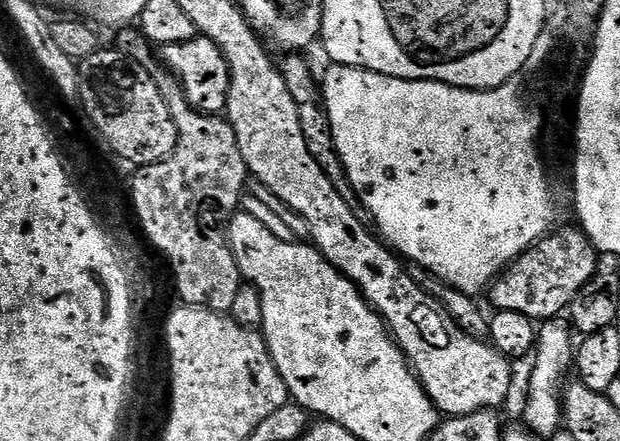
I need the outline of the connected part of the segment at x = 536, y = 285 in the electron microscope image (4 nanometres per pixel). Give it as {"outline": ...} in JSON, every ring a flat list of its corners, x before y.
{"outline":[[574,228,548,233,495,278,489,298,496,310,521,311,521,315,542,323,558,318,562,314,559,312,573,303,577,291,595,276,601,260,582,228]]}

